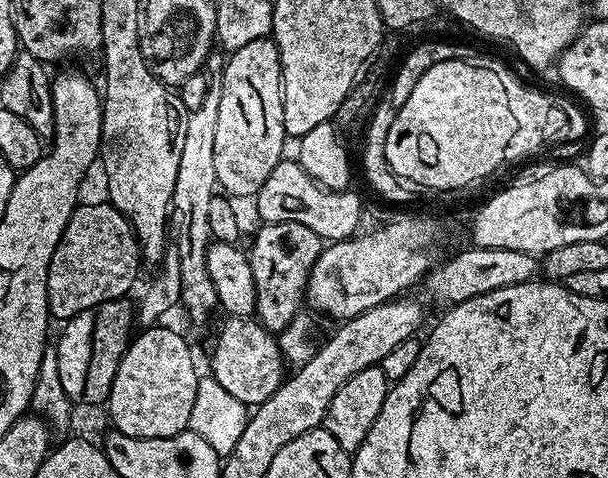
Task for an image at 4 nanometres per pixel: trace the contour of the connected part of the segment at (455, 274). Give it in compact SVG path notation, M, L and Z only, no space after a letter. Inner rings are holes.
M472 245L471 250L463 250L452 256L448 262L440 261L426 275L425 285L433 301L439 308L450 308L456 302L464 302L473 296L493 292L497 288L509 288L513 284L525 284L540 273L541 262L529 252L513 252L505 248L481 248Z

